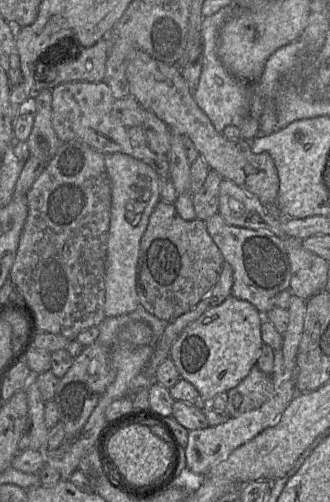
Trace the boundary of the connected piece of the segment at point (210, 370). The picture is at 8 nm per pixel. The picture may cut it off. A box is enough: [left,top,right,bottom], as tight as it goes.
[169,294,264,403]

